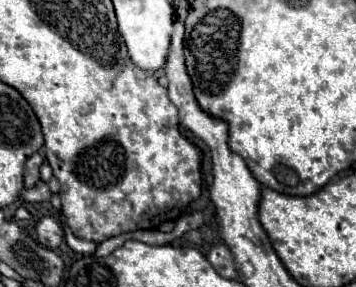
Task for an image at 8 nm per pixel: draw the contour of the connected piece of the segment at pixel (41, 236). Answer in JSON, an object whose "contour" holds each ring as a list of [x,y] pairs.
{"contour":[[[43,217],[37,227],[35,227],[35,233],[37,233],[37,241],[39,245],[47,247],[47,249],[55,249],[61,245],[63,241],[63,229],[61,225],[57,223],[57,219],[53,217]]]}

